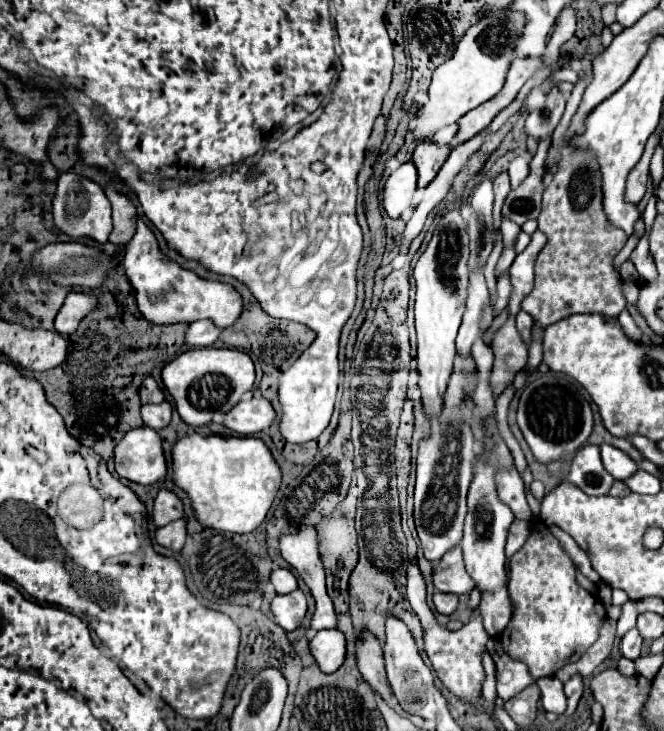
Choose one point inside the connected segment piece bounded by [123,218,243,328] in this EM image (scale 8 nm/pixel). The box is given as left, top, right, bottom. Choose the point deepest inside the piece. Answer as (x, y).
(167, 293)

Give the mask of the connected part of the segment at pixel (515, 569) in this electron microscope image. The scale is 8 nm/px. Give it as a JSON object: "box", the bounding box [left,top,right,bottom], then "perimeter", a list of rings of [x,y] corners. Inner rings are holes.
{"box":[495,522,607,680],"perimeter":[[[543,522],[533,524],[525,546],[513,554],[507,590],[513,614],[507,628],[495,640],[503,646],[505,654],[523,662],[535,680],[555,676],[567,662],[577,662],[599,638],[599,630],[607,618],[603,602],[577,584],[571,558],[561,550]]]}

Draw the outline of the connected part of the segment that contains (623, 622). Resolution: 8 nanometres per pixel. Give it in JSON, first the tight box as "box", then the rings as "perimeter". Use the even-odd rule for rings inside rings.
{"box":[617,600,637,638],"perimeter":[[[629,600],[623,604],[623,612],[621,612],[621,618],[617,622],[617,636],[621,638],[629,628],[633,628],[635,620],[637,620],[637,602]]]}

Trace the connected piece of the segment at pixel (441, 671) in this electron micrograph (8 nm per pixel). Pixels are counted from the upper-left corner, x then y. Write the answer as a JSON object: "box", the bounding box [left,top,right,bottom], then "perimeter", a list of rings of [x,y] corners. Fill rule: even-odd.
{"box":[407,564,489,706],"perimeter":[[[409,564],[407,566],[407,598],[411,602],[413,612],[417,614],[421,626],[423,626],[423,646],[425,652],[433,664],[433,670],[437,672],[437,678],[441,680],[441,684],[453,694],[457,696],[461,702],[467,702],[471,706],[479,706],[481,704],[481,690],[483,690],[483,682],[485,682],[485,670],[483,670],[483,662],[481,662],[481,654],[487,648],[489,642],[489,634],[483,628],[481,616],[479,616],[479,608],[473,610],[473,616],[469,620],[469,624],[465,624],[461,630],[453,632],[447,630],[445,626],[441,626],[433,614],[433,610],[427,604],[427,590],[425,590],[425,580],[419,572],[417,564]]]}

